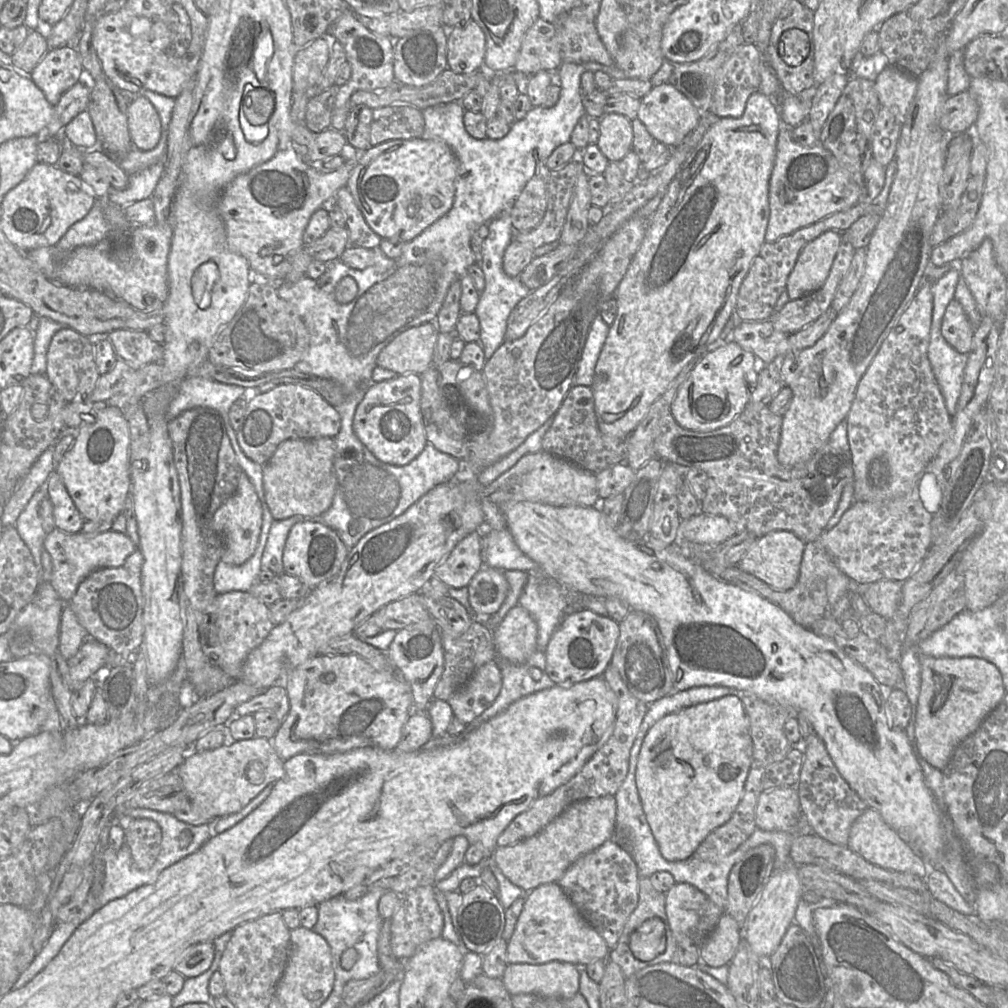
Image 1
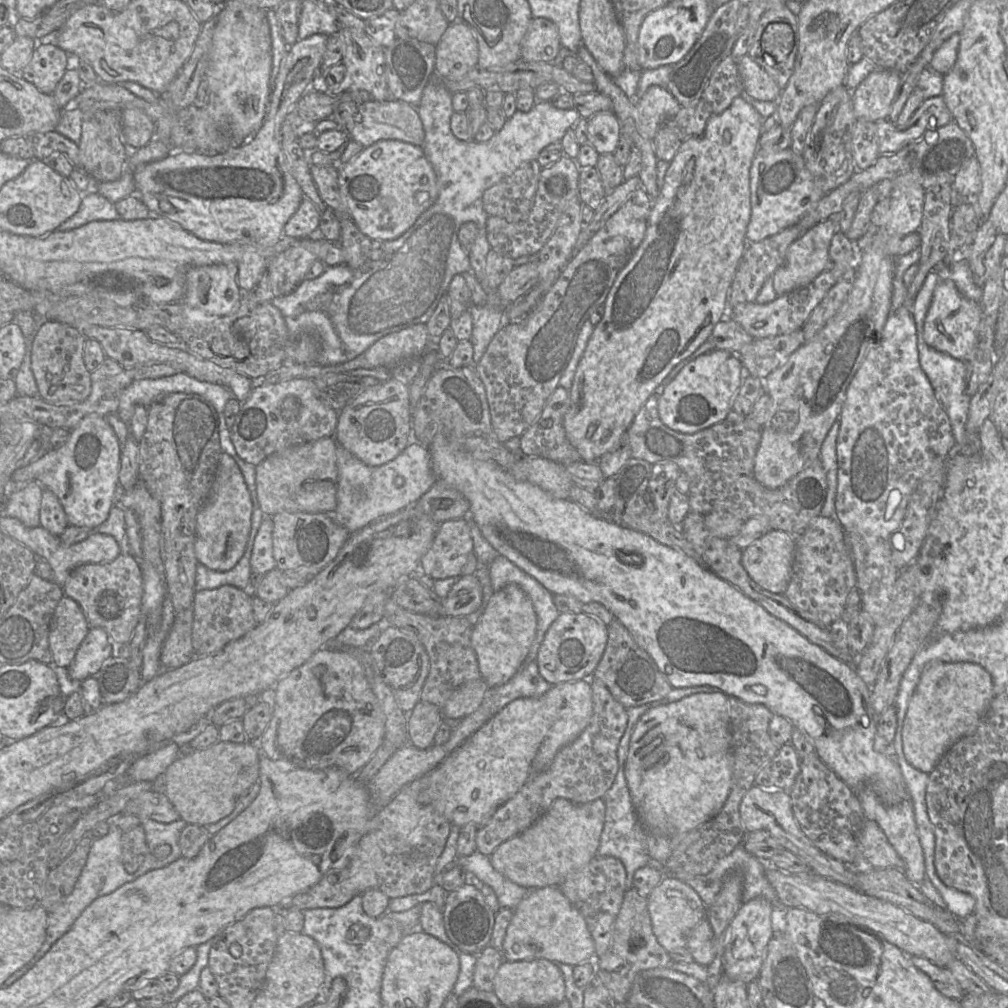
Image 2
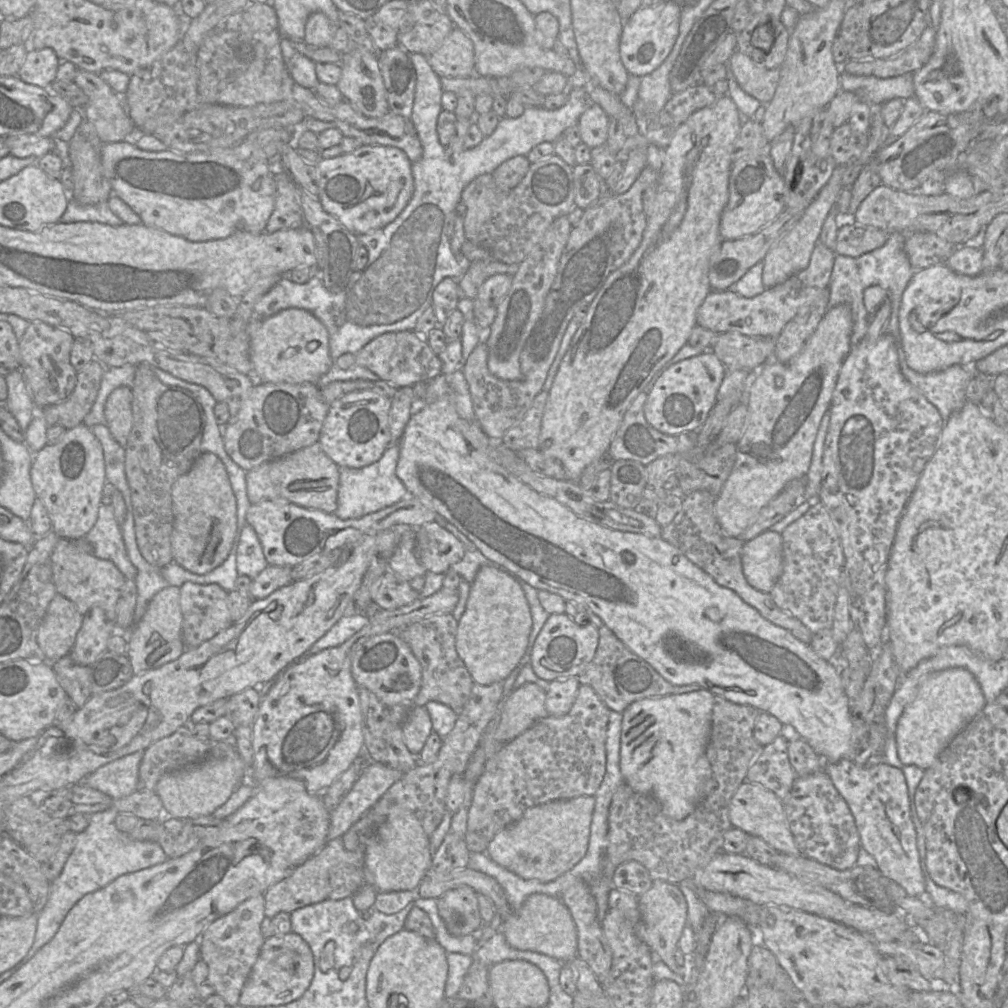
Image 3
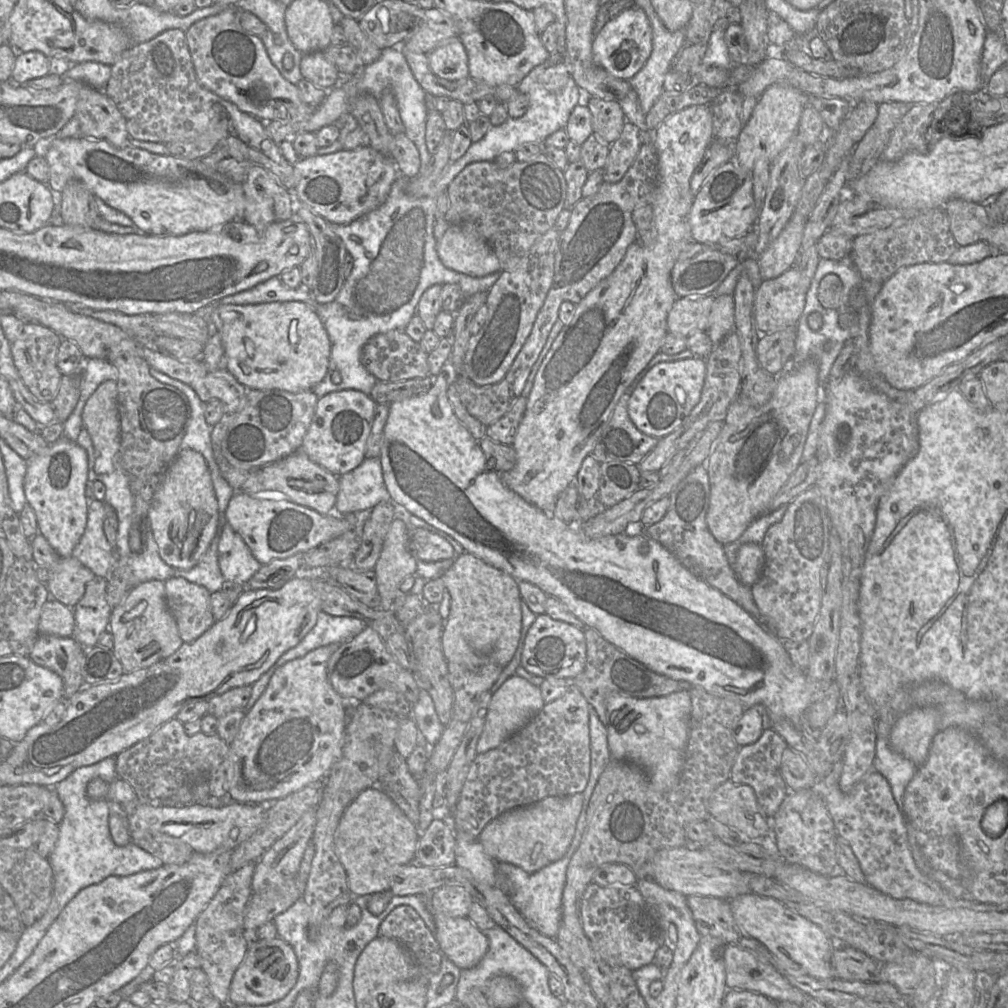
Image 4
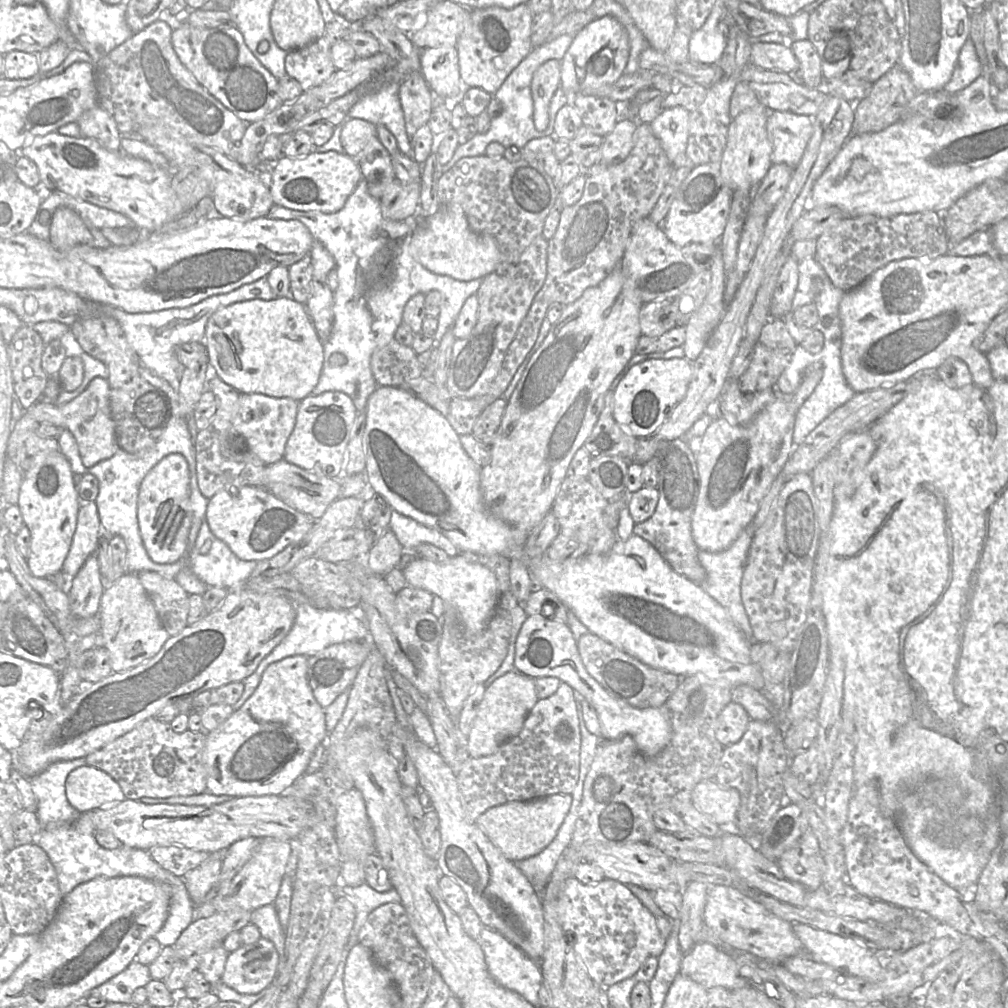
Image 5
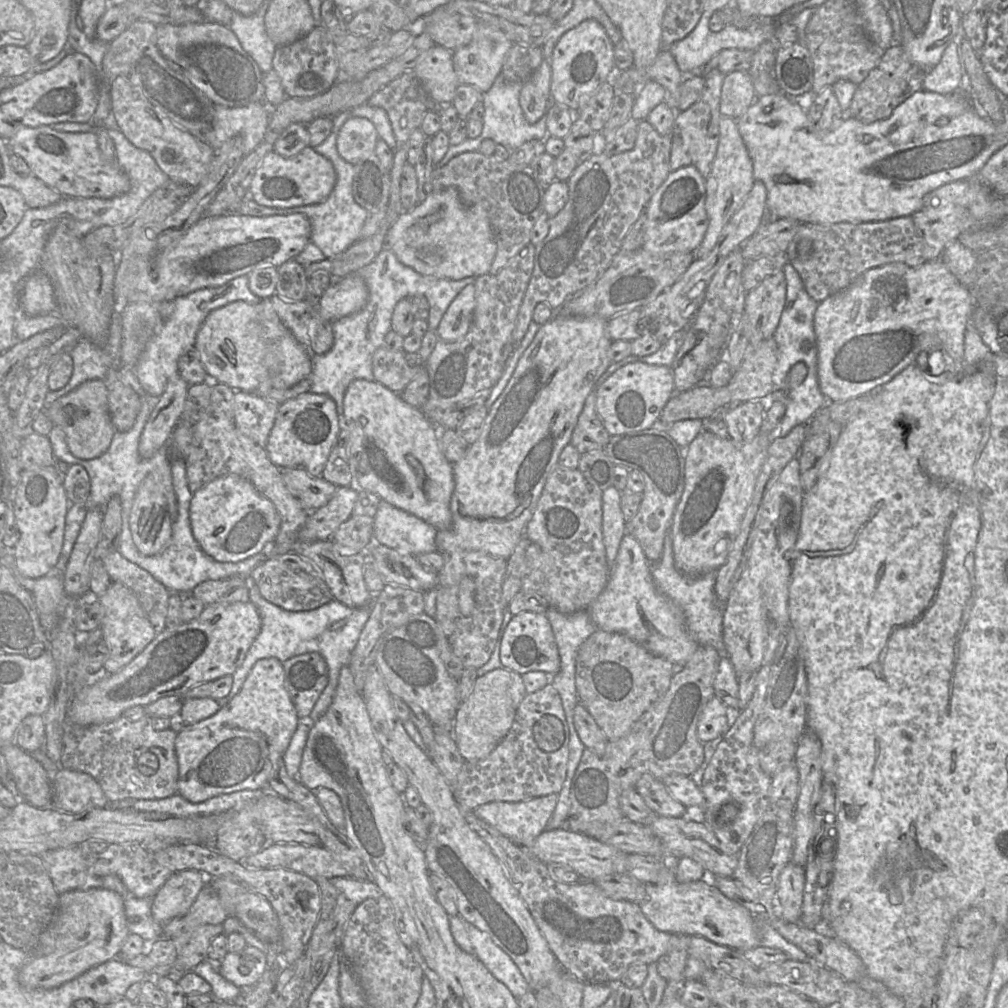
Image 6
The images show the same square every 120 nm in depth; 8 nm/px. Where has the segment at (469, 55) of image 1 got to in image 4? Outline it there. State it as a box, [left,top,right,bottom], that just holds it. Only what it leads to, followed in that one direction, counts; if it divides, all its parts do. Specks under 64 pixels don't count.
[427,37,469,81]

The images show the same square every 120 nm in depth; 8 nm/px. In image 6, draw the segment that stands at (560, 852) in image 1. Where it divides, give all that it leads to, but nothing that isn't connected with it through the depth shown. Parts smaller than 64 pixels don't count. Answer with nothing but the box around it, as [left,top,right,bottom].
[474,793,558,847]

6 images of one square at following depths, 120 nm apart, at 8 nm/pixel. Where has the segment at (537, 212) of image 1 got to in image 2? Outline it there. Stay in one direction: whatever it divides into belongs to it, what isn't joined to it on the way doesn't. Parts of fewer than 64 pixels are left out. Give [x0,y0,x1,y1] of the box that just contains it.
[483,160,542,222]

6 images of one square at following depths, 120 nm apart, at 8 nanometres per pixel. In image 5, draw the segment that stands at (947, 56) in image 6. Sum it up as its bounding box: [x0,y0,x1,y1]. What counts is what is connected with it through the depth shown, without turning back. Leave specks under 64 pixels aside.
[943,39,984,94]

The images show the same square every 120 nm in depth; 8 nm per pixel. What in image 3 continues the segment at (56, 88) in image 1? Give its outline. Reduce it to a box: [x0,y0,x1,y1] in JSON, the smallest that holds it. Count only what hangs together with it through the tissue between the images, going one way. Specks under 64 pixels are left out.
[17,48,60,89]

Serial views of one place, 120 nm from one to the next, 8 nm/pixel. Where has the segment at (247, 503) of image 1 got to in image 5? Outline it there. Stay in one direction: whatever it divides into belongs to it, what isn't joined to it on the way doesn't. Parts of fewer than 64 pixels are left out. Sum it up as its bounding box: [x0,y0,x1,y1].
[137,454,194,564]

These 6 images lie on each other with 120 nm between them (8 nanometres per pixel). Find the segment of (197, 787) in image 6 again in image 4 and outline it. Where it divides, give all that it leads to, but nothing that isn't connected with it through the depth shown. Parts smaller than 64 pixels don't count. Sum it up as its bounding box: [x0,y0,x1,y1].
[224,644,347,803]

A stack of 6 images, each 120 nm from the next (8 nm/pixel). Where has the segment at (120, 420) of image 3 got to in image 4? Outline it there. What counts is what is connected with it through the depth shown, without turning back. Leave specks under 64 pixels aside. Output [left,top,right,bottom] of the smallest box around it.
[81,381,121,473]

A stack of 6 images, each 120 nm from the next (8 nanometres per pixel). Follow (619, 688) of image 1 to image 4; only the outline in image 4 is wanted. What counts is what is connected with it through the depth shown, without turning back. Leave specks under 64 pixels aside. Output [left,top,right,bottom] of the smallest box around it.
[453,683,590,838]

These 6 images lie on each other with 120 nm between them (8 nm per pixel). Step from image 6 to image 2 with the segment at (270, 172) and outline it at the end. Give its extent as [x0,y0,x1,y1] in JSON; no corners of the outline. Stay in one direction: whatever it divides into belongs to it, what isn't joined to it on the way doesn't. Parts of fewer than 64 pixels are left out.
[333,139,438,241]

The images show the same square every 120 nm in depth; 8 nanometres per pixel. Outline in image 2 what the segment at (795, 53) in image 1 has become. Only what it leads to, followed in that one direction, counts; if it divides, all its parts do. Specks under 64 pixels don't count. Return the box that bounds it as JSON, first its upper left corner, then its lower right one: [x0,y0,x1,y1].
[760,23,795,62]

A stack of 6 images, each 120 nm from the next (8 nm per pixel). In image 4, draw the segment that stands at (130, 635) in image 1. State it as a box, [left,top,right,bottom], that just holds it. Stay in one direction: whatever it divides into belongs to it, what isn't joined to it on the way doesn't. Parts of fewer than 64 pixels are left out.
[29,532,96,608]

